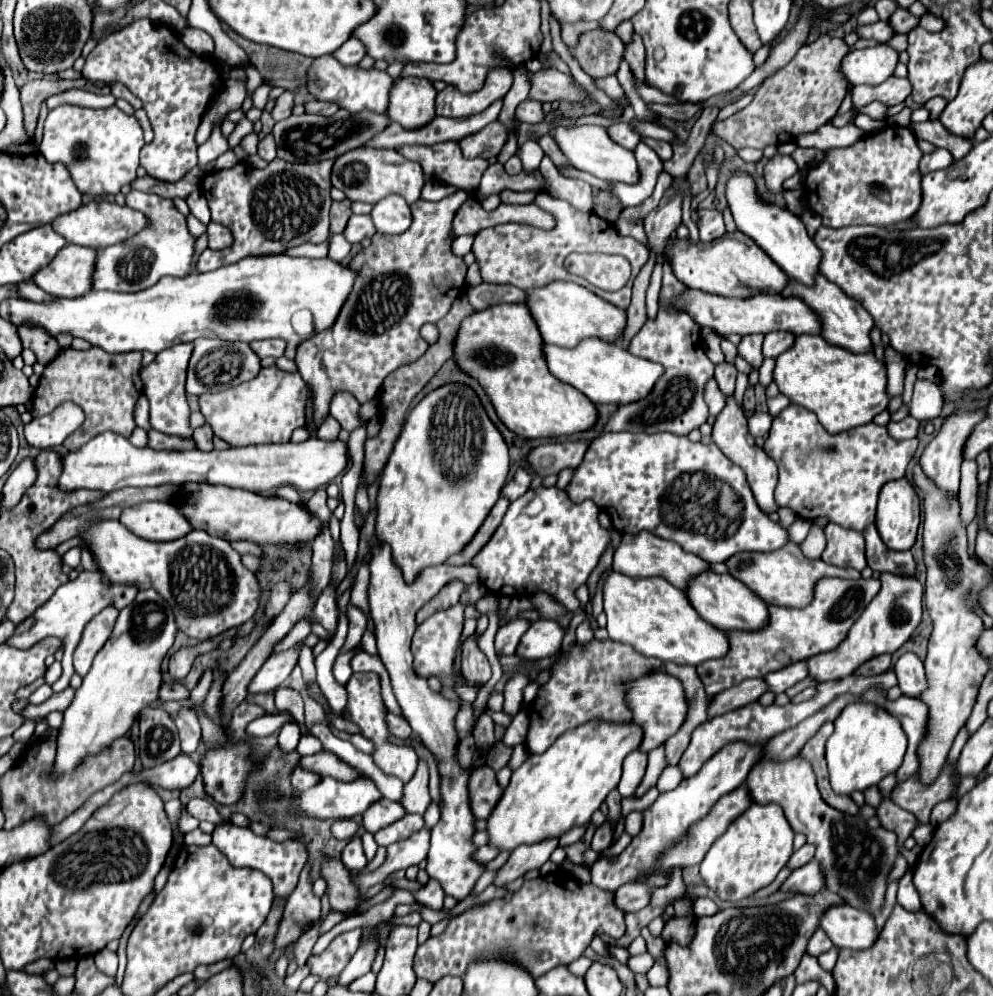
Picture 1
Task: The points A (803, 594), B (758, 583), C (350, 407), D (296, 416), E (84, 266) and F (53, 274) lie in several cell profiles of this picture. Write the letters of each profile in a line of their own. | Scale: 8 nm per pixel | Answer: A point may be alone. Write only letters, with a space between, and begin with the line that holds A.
A B
C
D
E F

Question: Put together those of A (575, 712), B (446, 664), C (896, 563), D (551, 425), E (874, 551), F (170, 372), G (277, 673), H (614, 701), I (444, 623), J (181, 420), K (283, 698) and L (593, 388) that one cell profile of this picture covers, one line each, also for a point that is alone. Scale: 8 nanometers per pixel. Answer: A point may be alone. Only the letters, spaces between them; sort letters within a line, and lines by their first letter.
A H
B I
C E
D
F J
G
K
L

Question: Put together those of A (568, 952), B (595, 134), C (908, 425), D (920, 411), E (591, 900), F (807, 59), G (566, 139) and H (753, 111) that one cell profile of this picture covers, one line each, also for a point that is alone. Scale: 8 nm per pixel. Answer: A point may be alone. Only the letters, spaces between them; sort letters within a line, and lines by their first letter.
A E
B G
C
D
F H

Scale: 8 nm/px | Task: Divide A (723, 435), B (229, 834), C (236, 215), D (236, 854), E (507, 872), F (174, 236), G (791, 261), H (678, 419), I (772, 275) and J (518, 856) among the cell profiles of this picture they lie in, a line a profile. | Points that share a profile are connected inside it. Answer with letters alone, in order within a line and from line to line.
A
B D
C
E J
F
G
H
I

